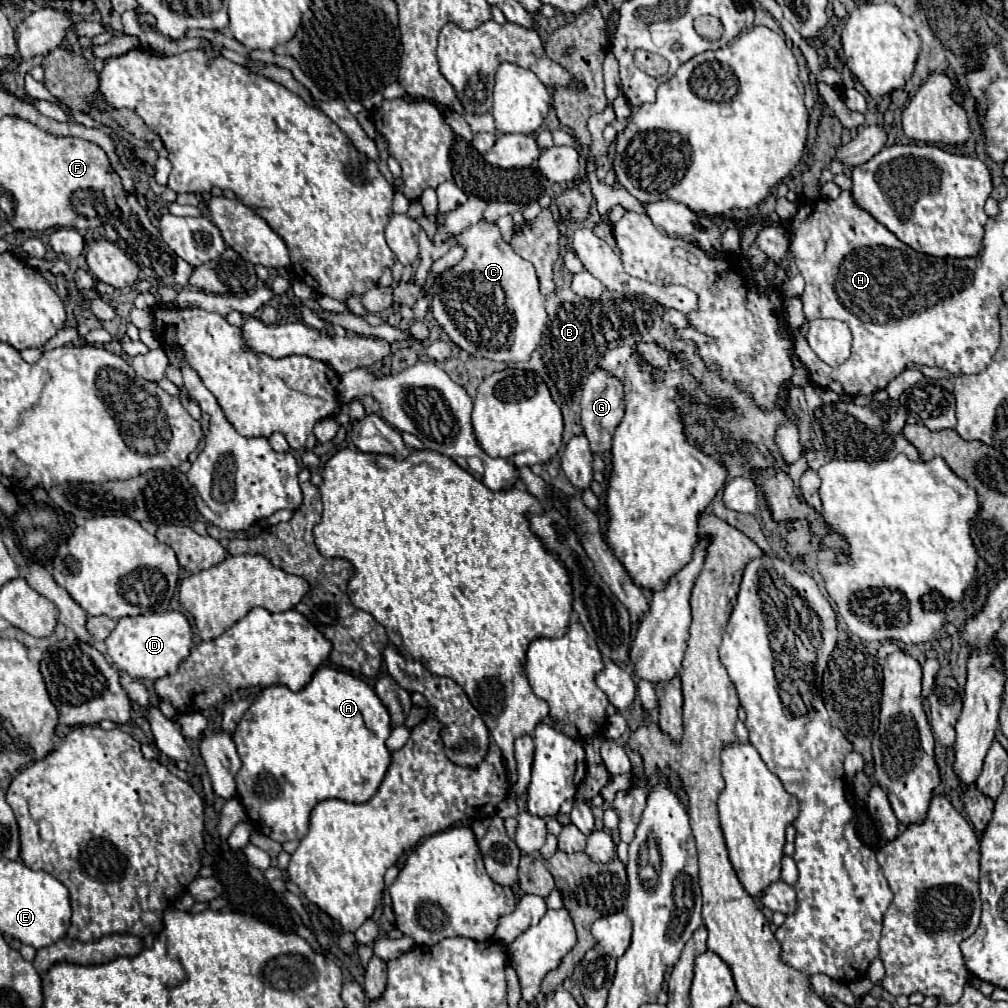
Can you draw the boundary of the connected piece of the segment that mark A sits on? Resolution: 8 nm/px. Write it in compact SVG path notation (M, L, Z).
M323 666L299 692L293 692L287 686L265 688L257 702L253 702L245 716L239 720L233 734L237 754L241 758L241 770L235 776L237 792L253 826L259 826L265 836L283 844L287 840L301 840L307 834L309 814L317 802L327 798L367 802L383 782L391 762L391 754L385 746L389 734L391 720L379 696L375 696L367 682L347 672Z

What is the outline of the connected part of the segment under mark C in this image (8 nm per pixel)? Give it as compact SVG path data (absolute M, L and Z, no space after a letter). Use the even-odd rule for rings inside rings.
M485 220L457 234L457 242L467 250L467 256L447 270L441 278L441 284L433 288L431 312L435 322L441 324L451 340L471 356L497 362L527 362L535 348L539 348L541 332L547 324L545 298L539 292L539 280L533 264L517 256L513 248L501 240L499 228Z

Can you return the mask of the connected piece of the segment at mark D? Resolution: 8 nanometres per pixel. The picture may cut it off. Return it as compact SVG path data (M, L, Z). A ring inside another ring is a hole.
M161 612L147 616L127 616L121 618L115 630L107 636L107 656L119 672L129 674L131 678L157 680L169 674L175 674L179 664L189 656L193 646L193 632L187 618L177 612Z

